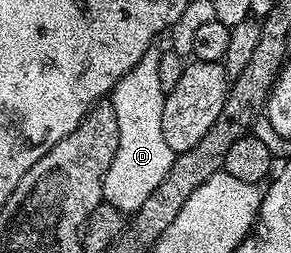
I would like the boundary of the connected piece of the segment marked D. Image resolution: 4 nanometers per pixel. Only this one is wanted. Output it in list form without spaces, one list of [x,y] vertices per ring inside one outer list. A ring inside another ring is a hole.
[[[150,47],[120,77],[118,84],[108,96],[108,102],[116,109],[116,125],[120,125],[120,141],[116,145],[116,157],[112,157],[112,165],[108,173],[104,173],[102,182],[102,198],[107,203],[116,205],[124,213],[133,213],[148,201],[150,194],[164,181],[164,173],[172,165],[175,152],[168,149],[168,141],[164,141],[164,133],[160,126],[160,117],[164,117],[164,101],[166,91],[160,89],[160,57],[163,48]]]

